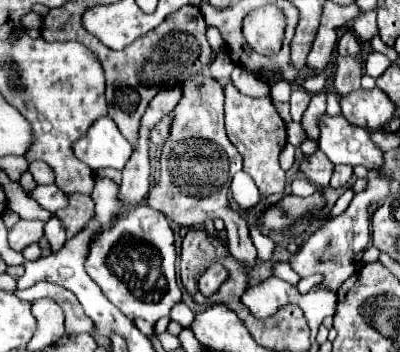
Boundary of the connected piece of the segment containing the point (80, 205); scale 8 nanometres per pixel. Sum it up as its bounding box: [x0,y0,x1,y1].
[56,194,94,238]

